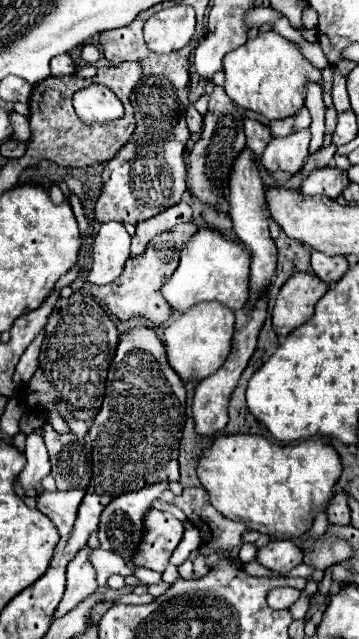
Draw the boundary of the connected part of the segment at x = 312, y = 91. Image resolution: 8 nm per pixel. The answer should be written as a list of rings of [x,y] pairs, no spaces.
[[[308,82],[306,84],[306,102],[304,106],[308,108],[312,116],[310,132],[312,132],[312,142],[310,142],[310,152],[314,154],[322,146],[322,136],[324,136],[324,102],[322,102],[322,88],[318,82]]]

